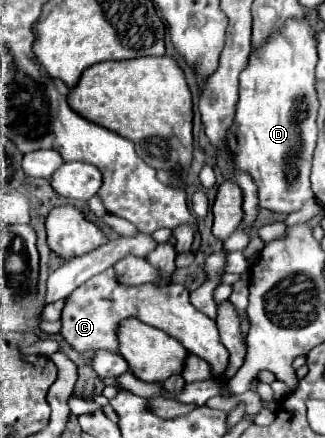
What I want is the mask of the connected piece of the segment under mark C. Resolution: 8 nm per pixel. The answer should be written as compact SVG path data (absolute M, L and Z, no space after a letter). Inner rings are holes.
M113 267L105 269L103 273L95 275L89 281L85 281L85 285L77 287L67 297L63 311L61 311L61 323L63 323L61 335L77 353L99 351L99 349L119 353L117 327L127 317L137 317L139 321L153 325L157 329L163 329L165 333L177 337L185 345L187 351L209 361L215 377L221 375L221 371L225 369L225 365L229 361L229 353L219 341L219 331L217 331L215 321L205 317L201 311L197 311L189 303L189 291L183 285L169 283L169 285L157 287L153 283L145 283L145 285L137 285L137 287L129 287L129 285L125 287L123 283L117 283ZM159 311L169 311L169 319L147 319Z

